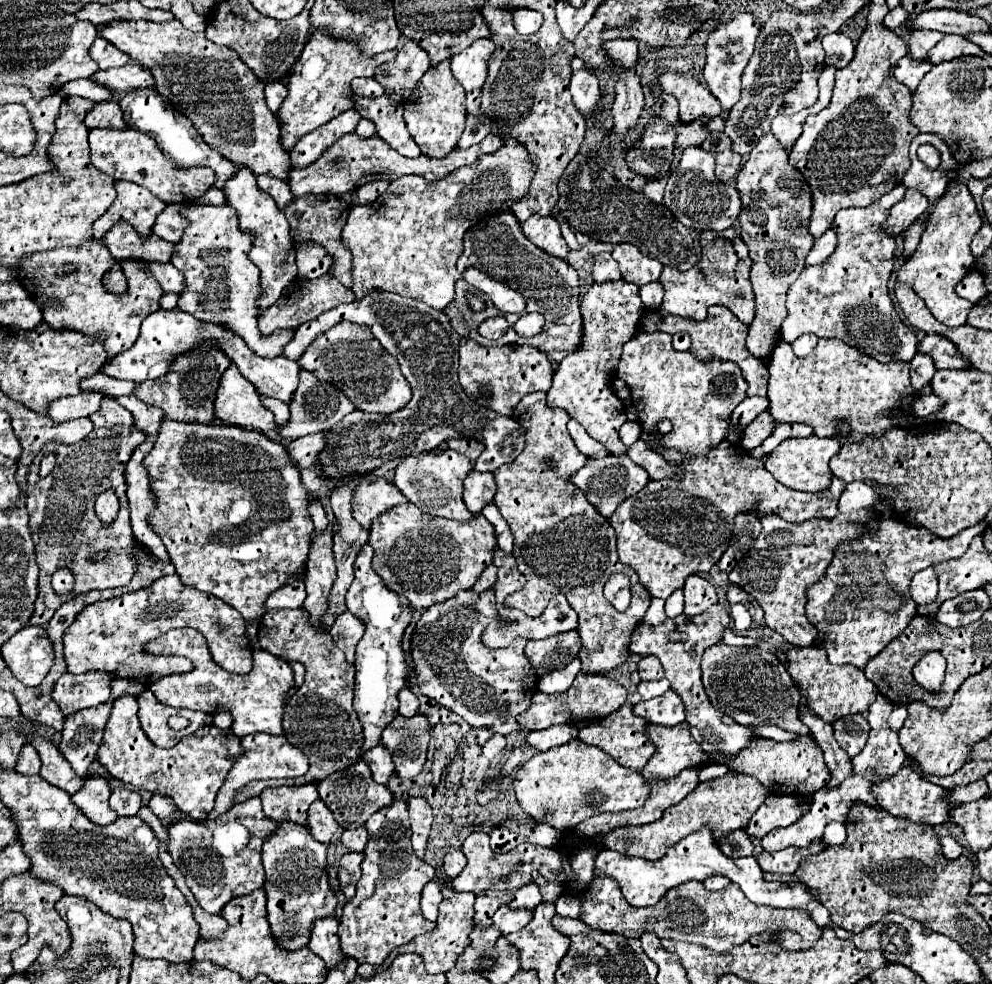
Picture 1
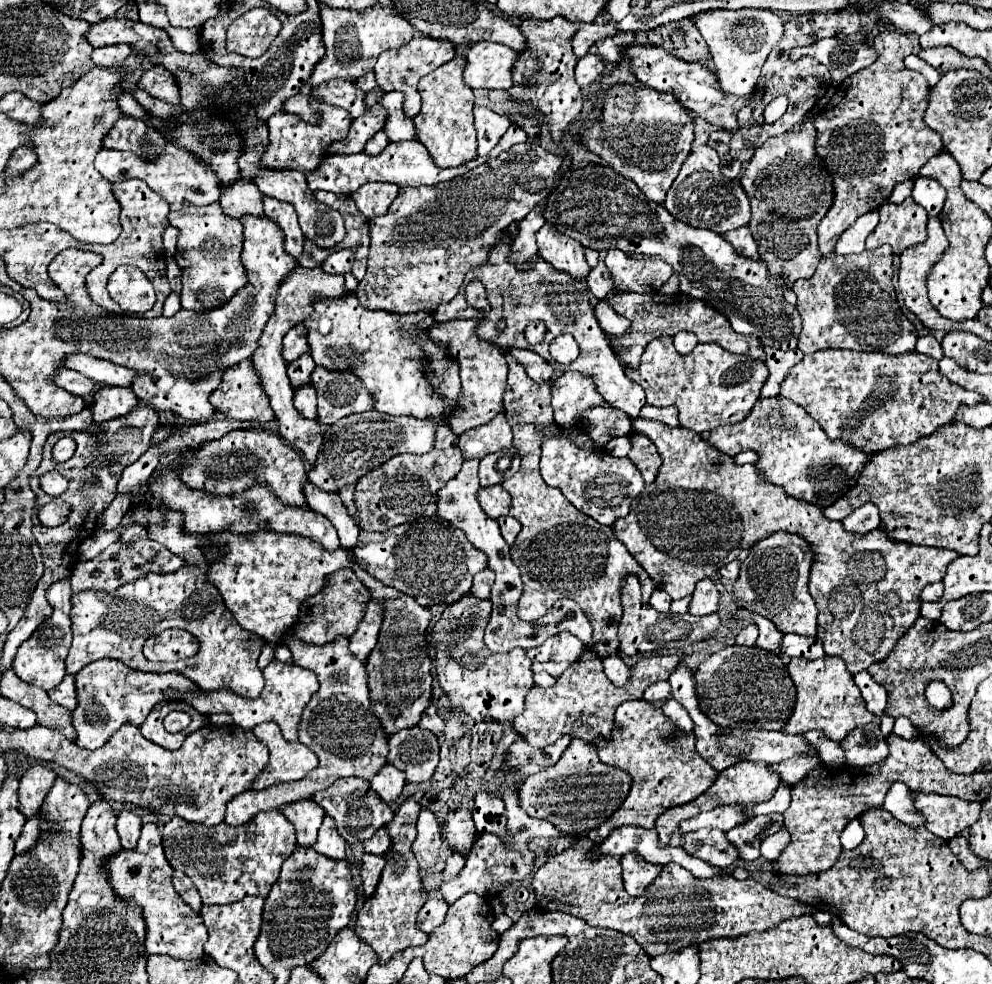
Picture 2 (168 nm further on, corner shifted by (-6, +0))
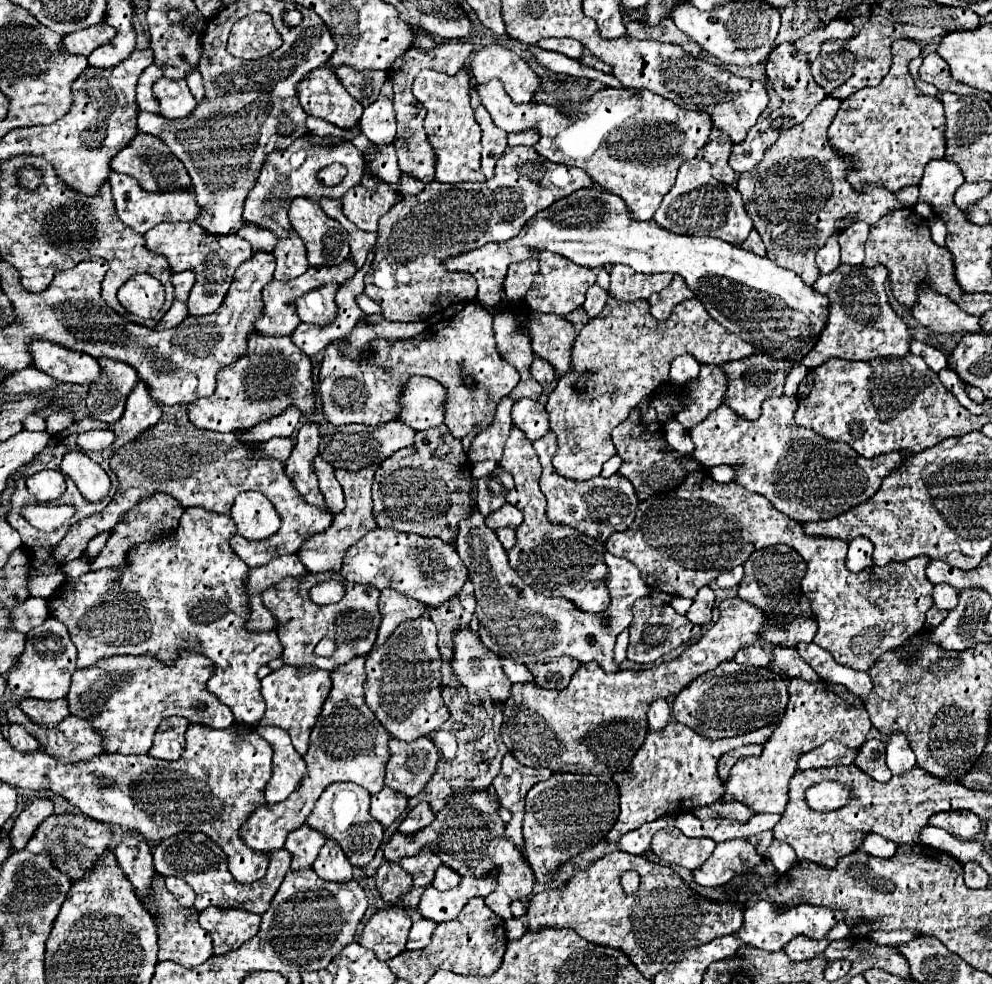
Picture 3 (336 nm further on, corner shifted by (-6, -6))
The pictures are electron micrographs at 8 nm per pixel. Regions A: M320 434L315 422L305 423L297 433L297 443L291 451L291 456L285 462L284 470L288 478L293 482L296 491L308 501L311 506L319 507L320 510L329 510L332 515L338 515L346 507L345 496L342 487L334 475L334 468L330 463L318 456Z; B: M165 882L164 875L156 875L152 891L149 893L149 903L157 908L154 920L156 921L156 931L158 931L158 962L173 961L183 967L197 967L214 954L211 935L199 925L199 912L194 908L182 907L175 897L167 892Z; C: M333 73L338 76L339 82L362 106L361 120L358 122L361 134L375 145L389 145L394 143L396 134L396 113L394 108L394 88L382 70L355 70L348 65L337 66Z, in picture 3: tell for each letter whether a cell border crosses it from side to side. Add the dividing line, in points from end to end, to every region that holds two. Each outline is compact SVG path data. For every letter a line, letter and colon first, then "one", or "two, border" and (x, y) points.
A: two, border (317, 455), (313, 461), (315, 477), (318, 489), (328, 509)
B: one
C: two, border (387, 78), (382, 83), (377, 97), (363, 109)

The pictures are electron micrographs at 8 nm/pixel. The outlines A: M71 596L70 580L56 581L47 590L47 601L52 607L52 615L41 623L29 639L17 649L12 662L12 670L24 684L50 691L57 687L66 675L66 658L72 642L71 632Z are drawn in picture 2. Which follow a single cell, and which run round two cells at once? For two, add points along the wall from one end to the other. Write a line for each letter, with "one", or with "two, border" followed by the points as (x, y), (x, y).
A: one

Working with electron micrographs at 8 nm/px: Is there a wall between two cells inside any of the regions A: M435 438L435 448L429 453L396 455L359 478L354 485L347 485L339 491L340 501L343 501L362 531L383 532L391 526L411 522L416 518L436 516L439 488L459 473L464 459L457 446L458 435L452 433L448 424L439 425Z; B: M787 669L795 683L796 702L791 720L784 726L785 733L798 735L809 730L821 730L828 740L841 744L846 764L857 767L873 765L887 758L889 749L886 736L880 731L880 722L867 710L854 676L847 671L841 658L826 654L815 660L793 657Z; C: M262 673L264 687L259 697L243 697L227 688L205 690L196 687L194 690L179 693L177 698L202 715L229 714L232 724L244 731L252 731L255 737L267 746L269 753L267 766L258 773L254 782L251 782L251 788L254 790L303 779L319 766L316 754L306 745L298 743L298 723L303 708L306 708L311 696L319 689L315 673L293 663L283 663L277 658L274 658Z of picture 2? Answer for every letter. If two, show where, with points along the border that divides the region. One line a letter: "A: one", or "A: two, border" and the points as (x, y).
A: two, border (354, 485), (352, 495), (357, 520)
B: two, border (875, 720), (864, 725), (855, 726), (840, 741), (841, 743)
C: two, border (251, 730), (260, 722), (271, 721), (278, 726), (281, 734), (287, 740), (297, 742)

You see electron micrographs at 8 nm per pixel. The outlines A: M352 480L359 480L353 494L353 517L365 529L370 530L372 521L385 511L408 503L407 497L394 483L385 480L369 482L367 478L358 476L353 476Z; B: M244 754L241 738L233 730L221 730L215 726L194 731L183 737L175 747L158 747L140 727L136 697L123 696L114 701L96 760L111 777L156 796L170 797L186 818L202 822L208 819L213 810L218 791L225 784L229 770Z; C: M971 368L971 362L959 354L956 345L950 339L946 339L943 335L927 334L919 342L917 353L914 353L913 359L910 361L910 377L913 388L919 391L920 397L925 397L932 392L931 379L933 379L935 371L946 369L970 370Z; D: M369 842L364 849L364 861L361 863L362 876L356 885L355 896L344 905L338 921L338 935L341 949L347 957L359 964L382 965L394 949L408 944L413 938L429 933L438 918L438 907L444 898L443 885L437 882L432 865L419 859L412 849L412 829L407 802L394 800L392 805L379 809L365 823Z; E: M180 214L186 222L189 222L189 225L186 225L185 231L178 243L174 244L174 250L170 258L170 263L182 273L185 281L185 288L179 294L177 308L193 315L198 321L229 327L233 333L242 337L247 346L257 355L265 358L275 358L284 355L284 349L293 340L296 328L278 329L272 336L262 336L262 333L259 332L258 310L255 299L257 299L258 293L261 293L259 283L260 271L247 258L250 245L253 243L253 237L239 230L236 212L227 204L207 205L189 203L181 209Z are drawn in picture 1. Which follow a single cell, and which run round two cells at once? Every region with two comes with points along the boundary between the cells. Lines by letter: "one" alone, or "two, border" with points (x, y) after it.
A: one
B: one
C: two, border (918, 350), (928, 353), (938, 369)
D: two, border (434, 879), (422, 889), (419, 900), (422, 914), (434, 922)
E: one

